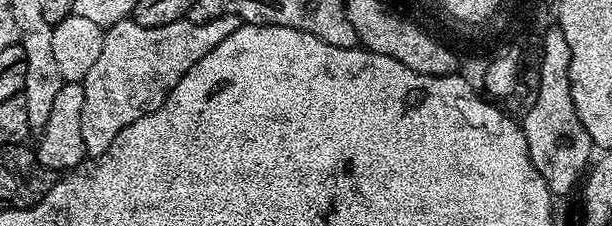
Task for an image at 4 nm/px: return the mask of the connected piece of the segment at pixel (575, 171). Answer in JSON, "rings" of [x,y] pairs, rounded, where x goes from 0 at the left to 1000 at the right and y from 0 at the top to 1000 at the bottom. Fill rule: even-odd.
{"rings":[[[899,115],[892,133],[884,212],[881,208],[881,243],[884,305],[874,389],[877,429],[859,487],[858,531],[850,535],[850,558],[861,611],[861,664],[868,681],[874,752],[881,752],[887,805],[894,805],[899,854],[915,876],[926,863],[943,810],[943,827],[951,810],[971,704],[972,624],[967,584],[956,571],[953,540],[946,540],[943,447],[933,434],[933,204],[913,119]]]}

